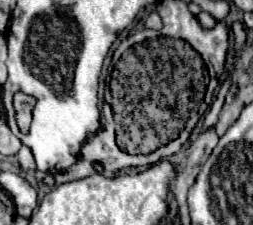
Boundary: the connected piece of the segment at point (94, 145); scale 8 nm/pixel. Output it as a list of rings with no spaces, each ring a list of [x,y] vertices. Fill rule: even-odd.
[[[104,102],[102,106],[102,116],[106,118],[106,126],[102,130],[98,130],[98,134],[94,134],[94,138],[88,138],[86,142],[82,142],[82,158],[100,164],[106,172],[116,172],[120,168],[130,168],[130,166],[150,166],[160,162],[164,156],[174,154],[182,144],[187,143],[186,136],[179,136],[170,143],[158,148],[156,152],[148,154],[148,156],[130,156],[122,150],[118,150],[116,142],[114,142],[114,118],[112,118],[112,110],[110,106]]]

